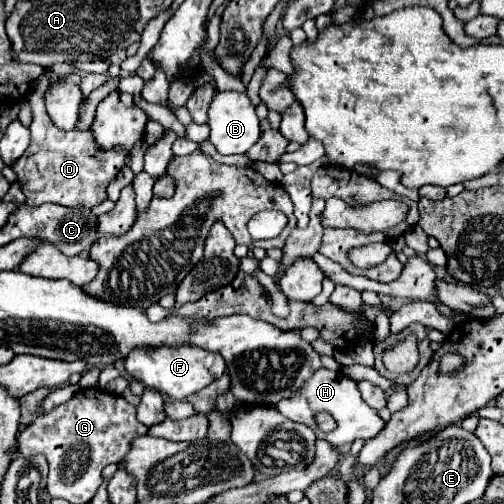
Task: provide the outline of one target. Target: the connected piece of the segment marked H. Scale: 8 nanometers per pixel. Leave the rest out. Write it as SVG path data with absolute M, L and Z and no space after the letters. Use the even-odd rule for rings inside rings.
M325 367L317 369L297 391L293 397L289 399L281 399L279 403L273 405L273 409L277 409L279 413L283 413L287 419L291 421L297 421L297 423L303 423L307 427L311 427L315 431L315 435L319 439L325 439L329 441L333 447L345 447L349 443L353 443L355 439L363 437L365 441L375 437L383 427L385 427L385 421L377 415L375 409L371 409L363 399L361 399L361 393L357 389L357 383L351 381L349 377L345 377L341 371L329 371ZM317 413L329 413L337 427L331 431L331 433L323 433L319 427L317 427L317 421L315 421L315 415Z

